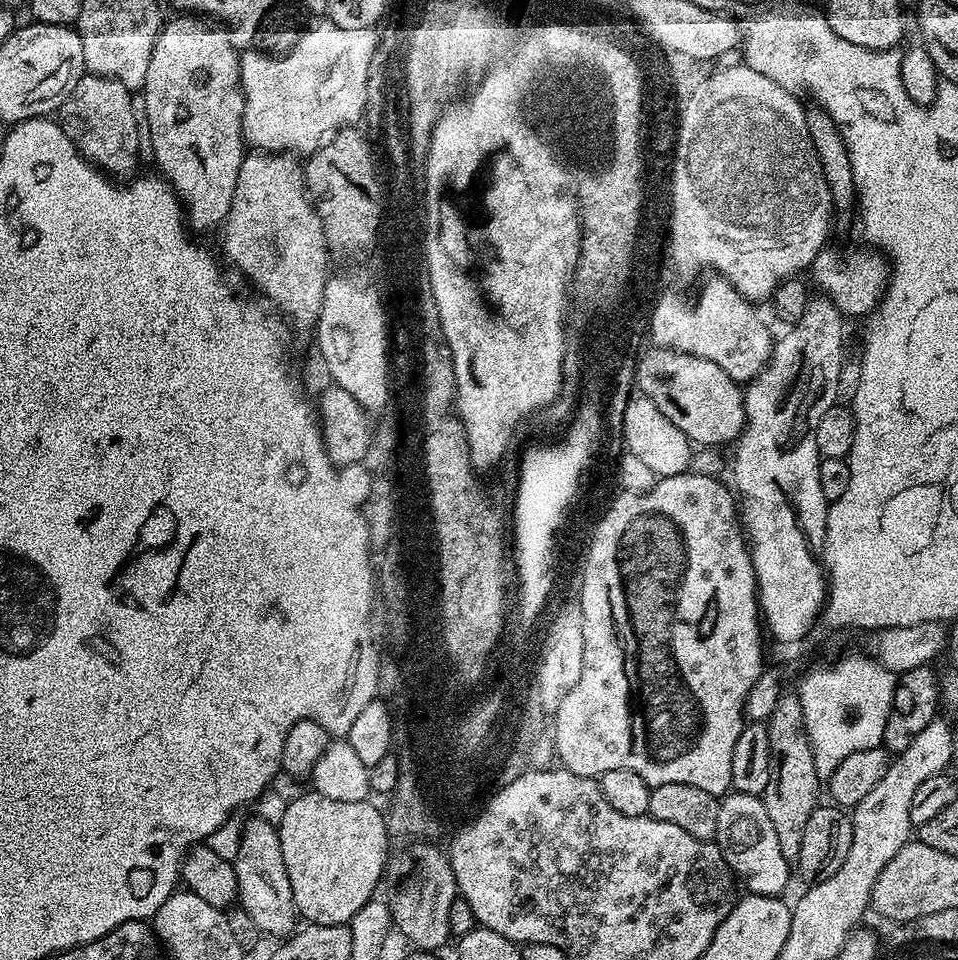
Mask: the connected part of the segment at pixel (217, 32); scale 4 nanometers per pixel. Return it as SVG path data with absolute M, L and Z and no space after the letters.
M176 14L173 20L165 19L158 42L154 42L154 54L150 56L150 70L146 70L142 95L146 122L150 122L147 143L160 167L159 175L172 185L172 191L176 193L191 231L219 229L228 218L230 202L234 202L238 170L246 155L242 130L244 91L240 88L240 52L231 35L223 27L213 26L192 14Z

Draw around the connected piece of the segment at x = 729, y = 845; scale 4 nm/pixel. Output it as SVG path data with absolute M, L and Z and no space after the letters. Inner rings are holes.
M732 790L720 800L715 843L719 844L720 852L742 884L744 879L744 884L748 887L745 889L749 893L757 896L780 896L788 879L794 876L790 861L782 854L774 822L770 822L770 814L766 814L766 806L759 796Z

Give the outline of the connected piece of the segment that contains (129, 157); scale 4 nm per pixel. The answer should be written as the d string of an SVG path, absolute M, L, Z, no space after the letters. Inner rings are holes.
M86 74L70 90L58 113L58 123L66 138L74 142L89 164L95 164L112 178L131 177L140 160L142 141L138 138L138 122L134 122L132 98L133 93L114 78Z

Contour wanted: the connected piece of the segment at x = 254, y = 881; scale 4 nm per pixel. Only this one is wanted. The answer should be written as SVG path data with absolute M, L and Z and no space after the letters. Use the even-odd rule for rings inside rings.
M252 818L249 824L245 823L234 863L239 907L244 908L250 918L254 918L254 926L258 926L265 937L291 937L298 927L298 913L294 894L290 890L290 874L286 874L286 858L282 858L282 842L277 825L259 818Z

